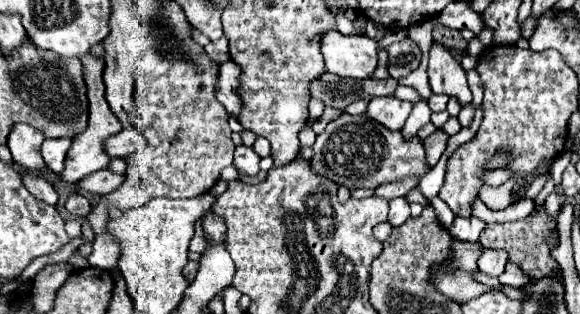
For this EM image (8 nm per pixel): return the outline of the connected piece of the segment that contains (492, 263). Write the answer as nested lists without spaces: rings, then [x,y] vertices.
[[[483,248],[477,266],[483,274],[487,276],[501,276],[505,270],[505,264],[509,262],[509,256],[505,250],[491,250],[491,248]]]

